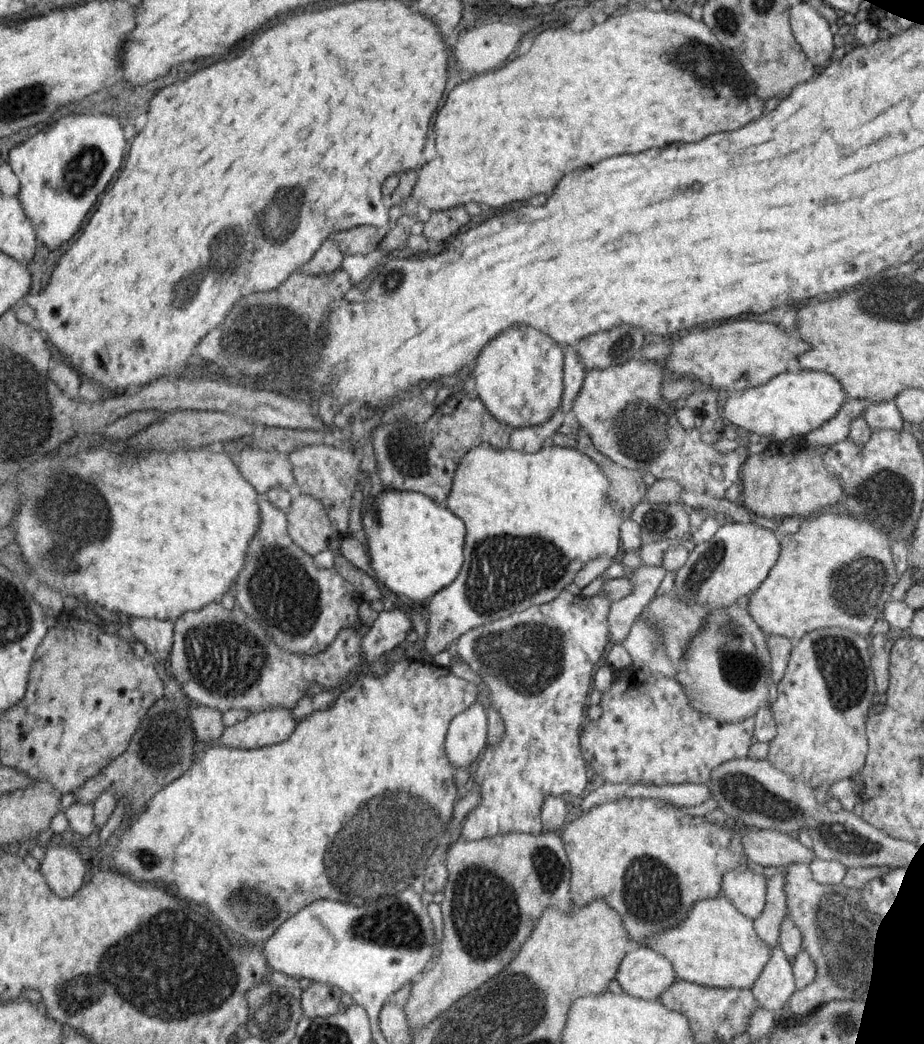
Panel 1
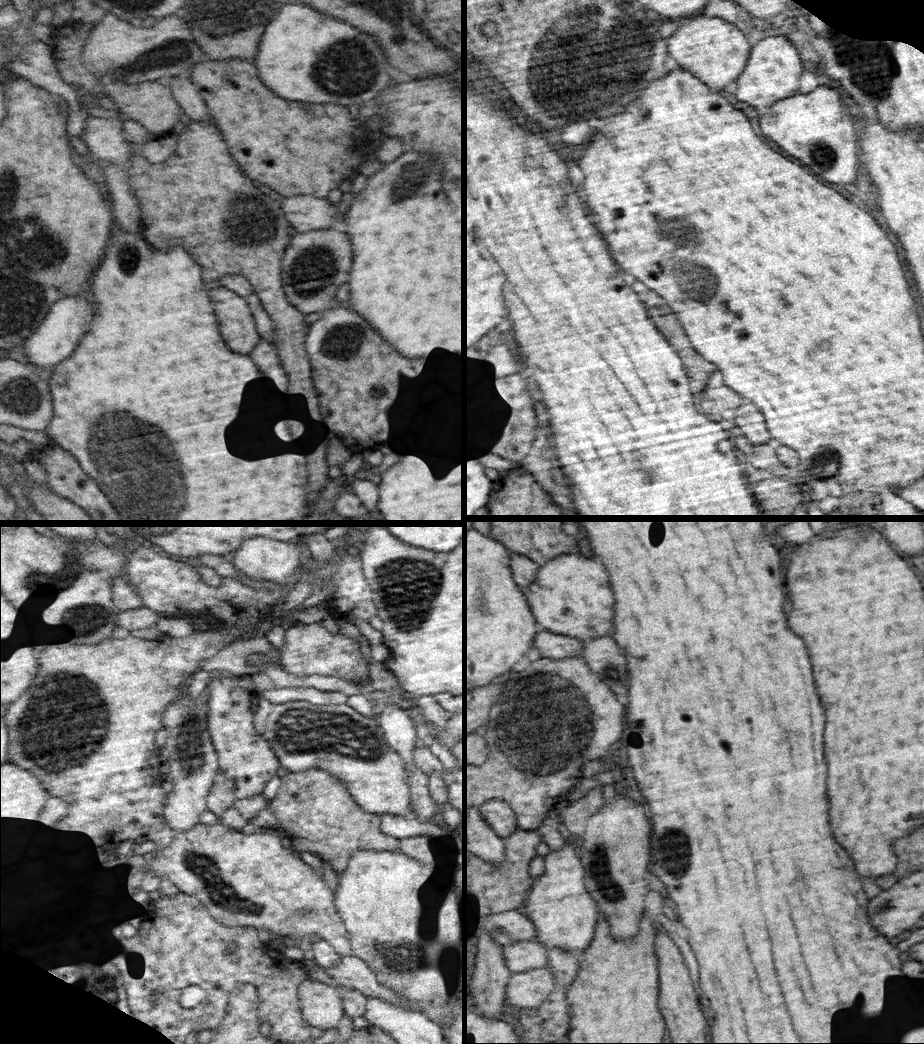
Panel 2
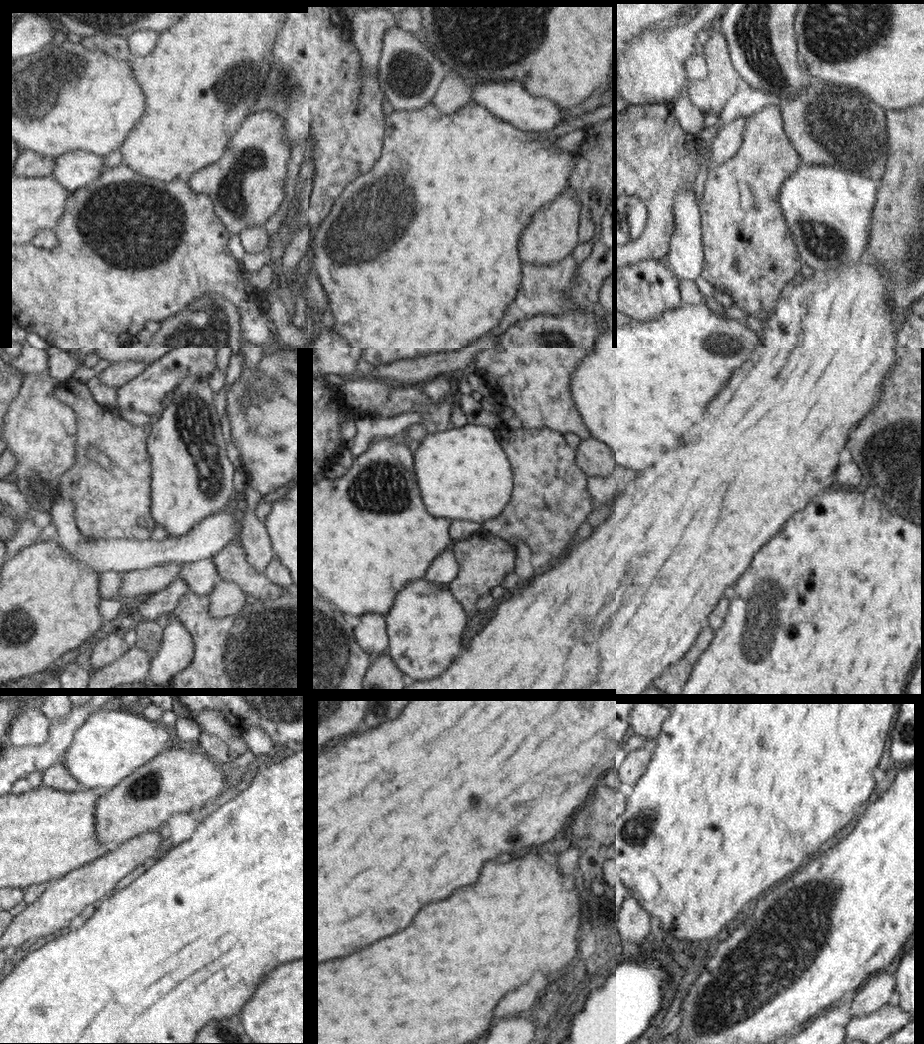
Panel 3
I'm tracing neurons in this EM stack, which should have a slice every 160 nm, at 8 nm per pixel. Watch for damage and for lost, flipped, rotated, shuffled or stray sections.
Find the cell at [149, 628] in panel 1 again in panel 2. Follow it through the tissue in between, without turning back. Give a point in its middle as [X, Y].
[304, 212]

